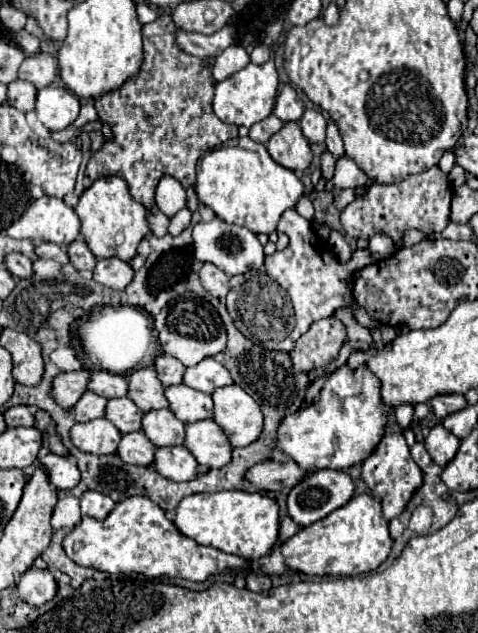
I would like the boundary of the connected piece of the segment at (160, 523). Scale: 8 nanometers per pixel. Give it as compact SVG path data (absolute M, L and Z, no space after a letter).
M127 497L125 501L117 503L115 509L107 515L107 519L97 521L91 517L83 517L83 521L65 537L63 541L63 549L65 553L77 561L79 565L85 567L93 567L93 569L101 569L107 573L141 573L147 577L179 577L179 579L187 579L187 581L205 581L211 575L217 573L231 573L235 569L243 569L245 567L245 559L237 557L237 555L227 555L215 547L205 547L195 543L193 539L185 537L171 519L165 517L165 511L149 501L147 497Z

